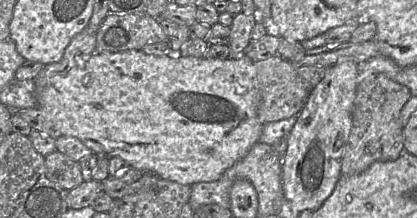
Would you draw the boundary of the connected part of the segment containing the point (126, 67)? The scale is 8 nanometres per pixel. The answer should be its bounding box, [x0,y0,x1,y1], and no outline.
[37,51,263,185]

